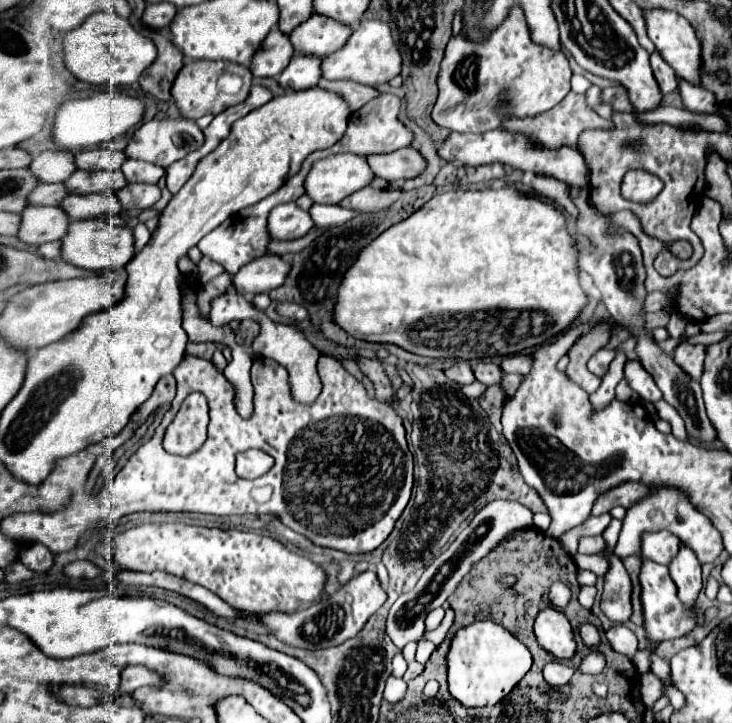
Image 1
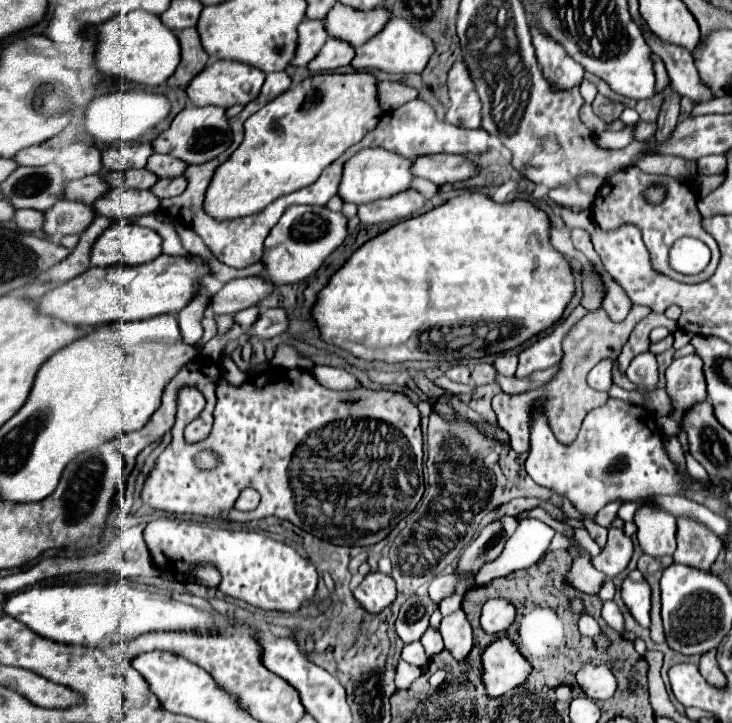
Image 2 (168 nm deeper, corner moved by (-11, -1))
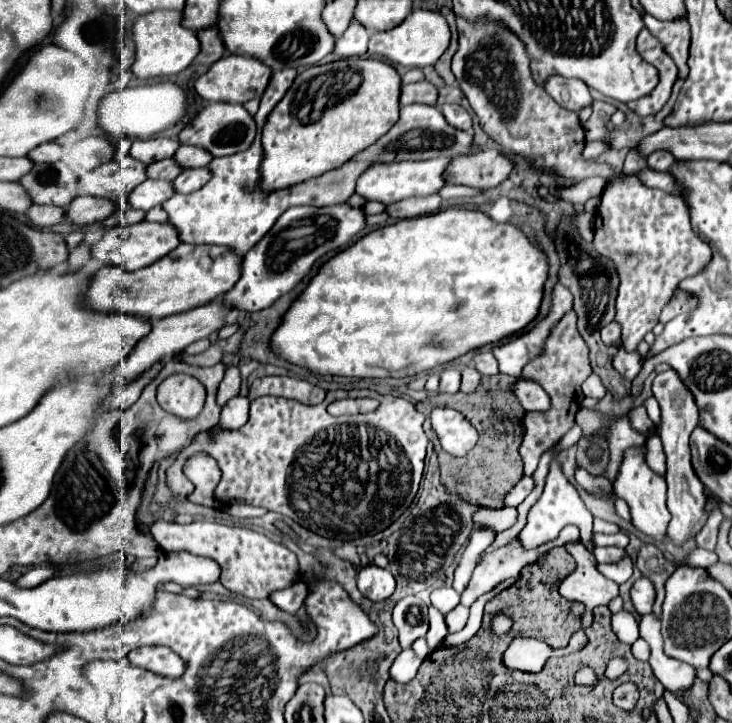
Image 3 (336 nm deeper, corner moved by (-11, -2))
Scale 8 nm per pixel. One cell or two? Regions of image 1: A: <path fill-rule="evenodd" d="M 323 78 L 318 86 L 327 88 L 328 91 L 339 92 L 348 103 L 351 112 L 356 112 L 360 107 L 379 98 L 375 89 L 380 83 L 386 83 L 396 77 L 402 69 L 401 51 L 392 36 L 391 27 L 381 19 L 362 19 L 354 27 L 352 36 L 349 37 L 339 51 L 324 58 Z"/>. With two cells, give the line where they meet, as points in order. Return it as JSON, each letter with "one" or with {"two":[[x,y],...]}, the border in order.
{"A":{"two":[[323,78],[346,78],[374,87]]}}

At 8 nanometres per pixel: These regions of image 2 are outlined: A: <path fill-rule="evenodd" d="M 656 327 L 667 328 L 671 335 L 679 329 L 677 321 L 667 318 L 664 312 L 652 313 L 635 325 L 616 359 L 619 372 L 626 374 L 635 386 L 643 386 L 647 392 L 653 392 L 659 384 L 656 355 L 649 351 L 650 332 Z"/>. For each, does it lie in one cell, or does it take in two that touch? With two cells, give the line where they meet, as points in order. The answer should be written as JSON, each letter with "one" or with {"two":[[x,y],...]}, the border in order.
{"A":{"two":[[648,351],[639,353],[627,365],[625,373]]}}

